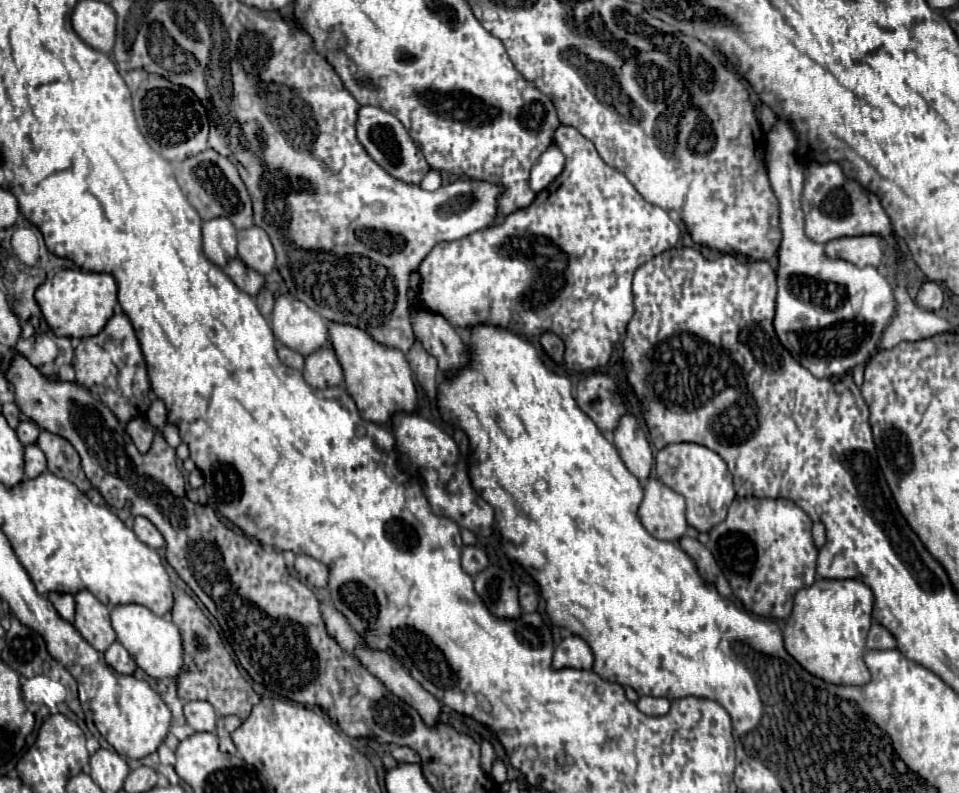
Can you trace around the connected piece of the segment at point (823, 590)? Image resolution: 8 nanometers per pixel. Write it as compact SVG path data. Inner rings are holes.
M817 579L811 587L799 589L795 595L793 613L783 629L785 649L795 661L803 665L811 675L835 683L835 685L865 685L871 679L871 673L863 661L865 655L865 639L871 627L871 609L873 609L873 593L859 579Z

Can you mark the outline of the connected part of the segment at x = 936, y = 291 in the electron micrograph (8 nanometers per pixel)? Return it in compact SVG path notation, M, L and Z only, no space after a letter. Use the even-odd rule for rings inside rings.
M925 281L925 283L919 287L919 291L917 291L915 303L917 303L921 309L937 311L937 309L941 309L941 305L943 305L943 291L939 289L937 283Z

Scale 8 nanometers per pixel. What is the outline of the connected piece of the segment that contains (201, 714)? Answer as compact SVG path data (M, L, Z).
M189 701L183 707L185 719L193 731L215 731L217 717L207 701Z

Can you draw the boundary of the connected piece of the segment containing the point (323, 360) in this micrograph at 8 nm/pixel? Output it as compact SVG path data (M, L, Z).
M331 347L317 349L305 357L303 377L311 387L335 387L343 385L343 371Z

